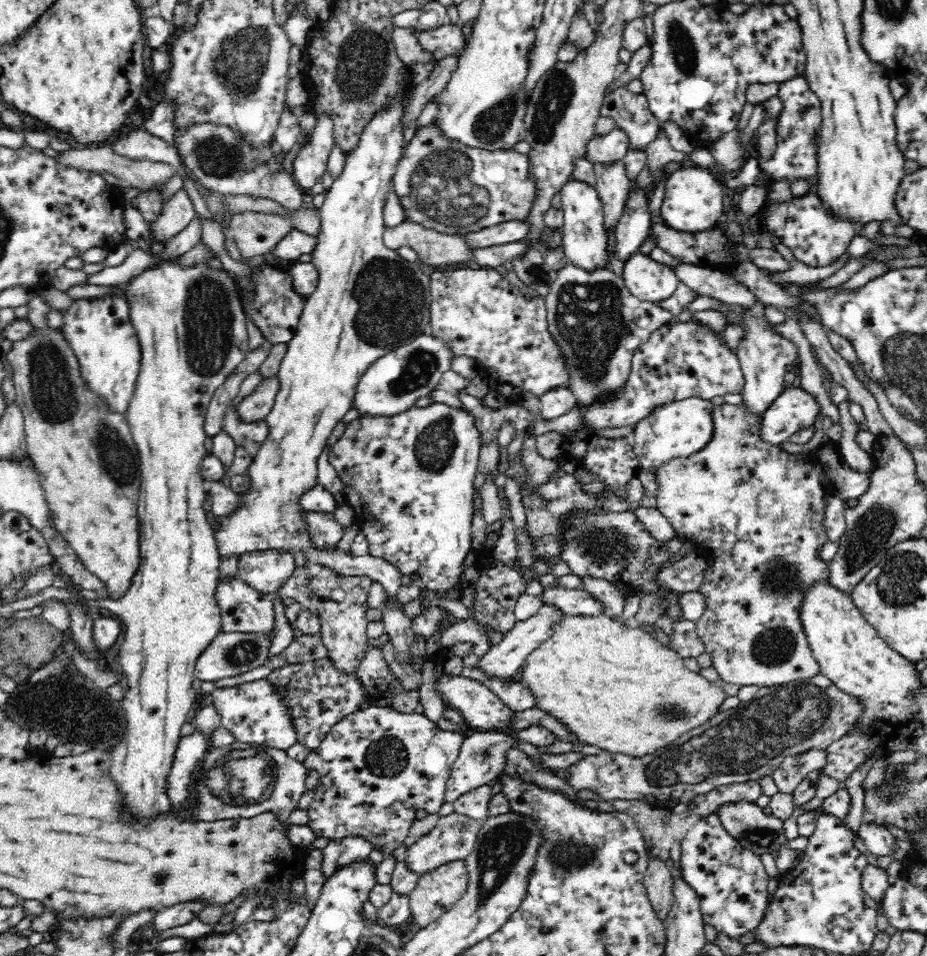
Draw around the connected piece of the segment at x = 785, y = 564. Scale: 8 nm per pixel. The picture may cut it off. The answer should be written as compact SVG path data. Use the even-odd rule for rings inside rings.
M723 403L720 406L713 406L712 412L713 431L709 441L702 449L697 450L687 457L671 458L668 462L663 462L653 471L656 477L656 507L670 522L679 536L684 540L695 542L697 548L704 554L704 559L708 561L706 570L706 582L698 590L706 597L706 610L697 620L698 633L704 641L705 652L712 656L712 666L718 674L718 678L728 684L740 686L755 684L759 687L773 687L774 685L784 685L787 682L799 681L814 678L820 673L820 665L813 657L810 645L804 634L800 617L799 606L802 592L812 581L826 579L829 576L827 568L828 561L820 558L820 548L828 541L826 533L822 528L823 506L826 500L832 496L831 484L827 478L826 470L822 462L810 464L795 458L795 454L784 451L780 445L774 445L763 439L762 419L760 413L752 413L744 403L737 405Z

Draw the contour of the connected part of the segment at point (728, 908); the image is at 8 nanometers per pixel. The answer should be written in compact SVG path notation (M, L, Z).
M714 813L701 818L700 822L693 823L685 838L681 840L681 858L675 862L675 866L679 876L697 894L703 921L712 925L717 932L737 939L760 924L768 904L767 886L770 876L762 865L761 857L743 848L740 842L728 835Z

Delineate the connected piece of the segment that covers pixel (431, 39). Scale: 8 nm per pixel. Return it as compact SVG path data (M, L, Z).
M444 24L436 30L412 28L409 31L418 41L420 48L436 61L464 48L459 24Z

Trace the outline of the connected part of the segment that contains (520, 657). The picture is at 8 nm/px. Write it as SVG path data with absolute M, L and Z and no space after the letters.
M543 604L536 616L532 616L530 620L518 621L516 626L505 634L501 642L492 645L486 654L479 657L475 668L479 671L481 670L483 675L487 676L489 680L494 680L494 678L496 680L508 680L517 677L522 662L526 660L526 657L544 639L549 637L552 626L556 626L556 622L560 620L560 616L563 616L563 612L560 612L553 606L546 606Z

